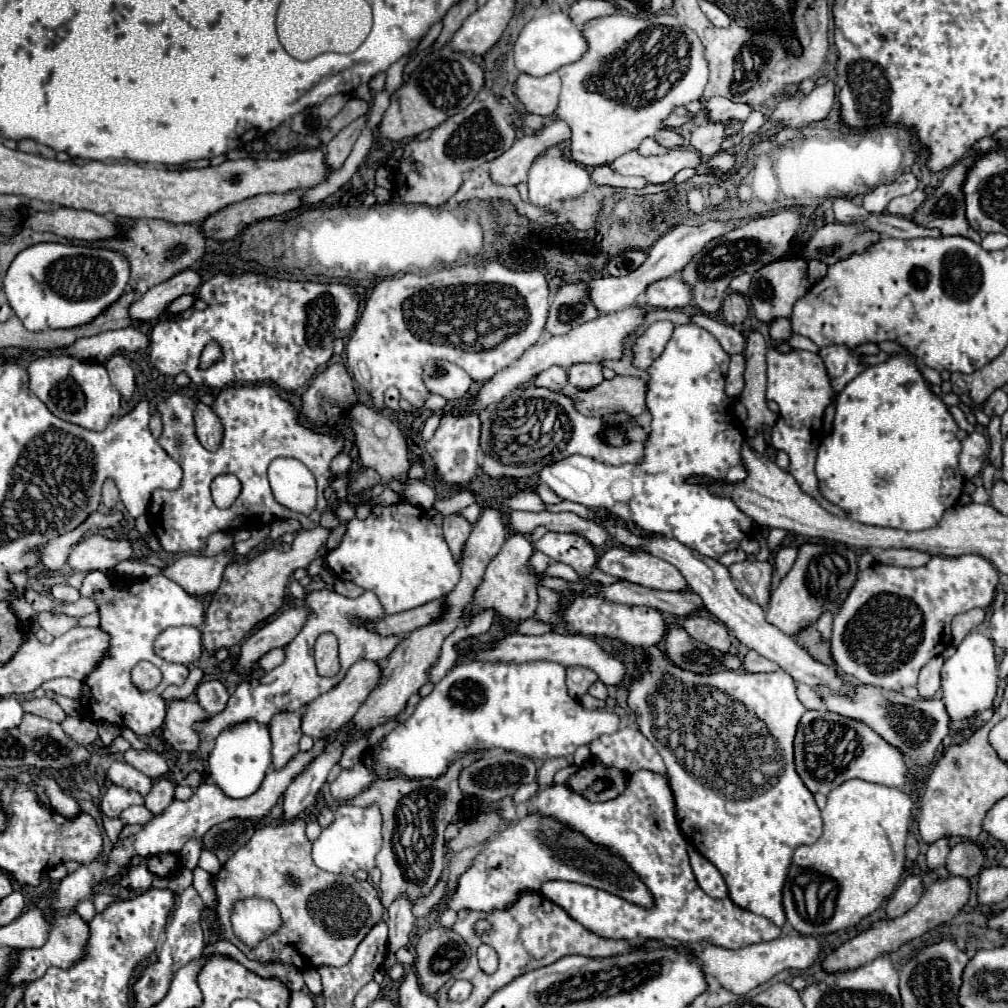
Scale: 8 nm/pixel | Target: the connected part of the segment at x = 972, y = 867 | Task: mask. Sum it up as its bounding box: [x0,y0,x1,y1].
[945,841,983,879]

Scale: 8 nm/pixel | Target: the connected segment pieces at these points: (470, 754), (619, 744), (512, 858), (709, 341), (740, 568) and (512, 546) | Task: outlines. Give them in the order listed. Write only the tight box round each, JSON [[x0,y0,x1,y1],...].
[[345,749,487,915],[589,729,667,781],[447,813,653,911],[539,323,755,557],[728,561,773,607],[469,533,539,625]]

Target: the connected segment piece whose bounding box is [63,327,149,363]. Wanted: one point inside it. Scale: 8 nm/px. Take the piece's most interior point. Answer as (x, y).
(97, 348)

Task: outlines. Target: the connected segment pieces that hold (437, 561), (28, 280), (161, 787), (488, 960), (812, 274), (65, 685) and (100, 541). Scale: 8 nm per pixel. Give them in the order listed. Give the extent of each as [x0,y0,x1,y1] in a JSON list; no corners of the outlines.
[[327,503,459,613],[3,243,129,331],[145,777,173,813],[477,945,497,973],[807,259,827,284],[41,677,81,697],[69,533,133,571]]

